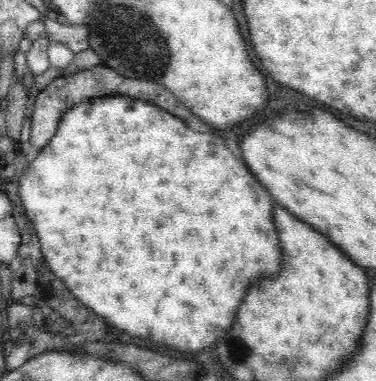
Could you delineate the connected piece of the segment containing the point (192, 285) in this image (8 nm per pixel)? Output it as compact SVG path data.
M107 93L100 97L84 98L84 101L61 115L56 133L44 149L32 157L32 163L25 167L19 192L26 217L35 227L48 267L70 287L82 305L90 307L106 323L126 331L128 335L152 339L154 343L166 343L166 347L176 351L196 353L214 345L216 337L220 337L220 329L228 329L228 325L232 325L232 313L236 313L236 305L240 305L244 289L254 285L256 277L268 277L268 273L276 273L276 265L280 265L280 240L276 241L276 233L272 229L272 211L276 203L272 203L271 194L252 175L248 173L246 165L224 145L222 139L192 131L180 118L157 105L124 96L124 93Z

